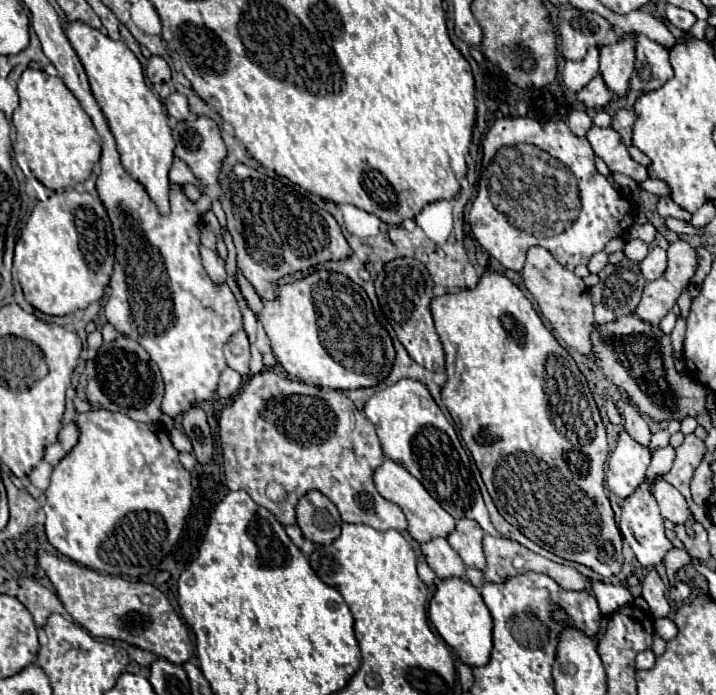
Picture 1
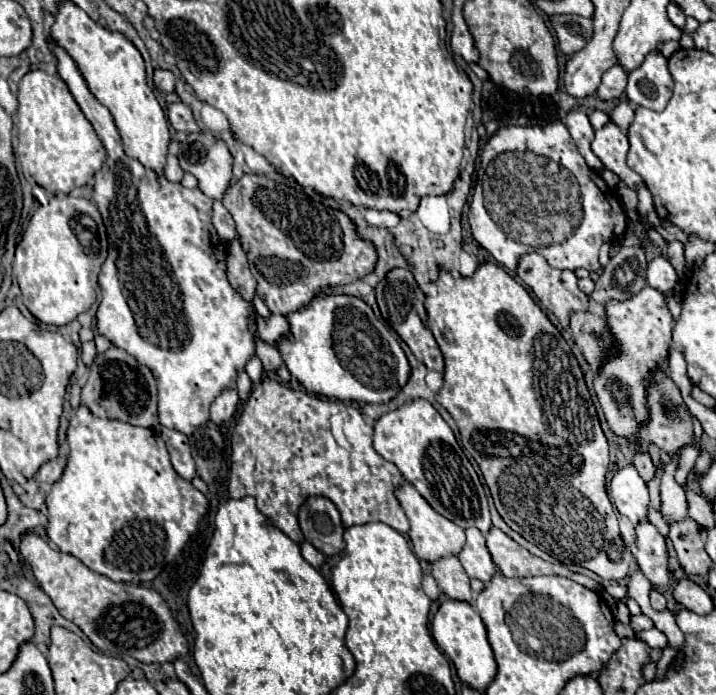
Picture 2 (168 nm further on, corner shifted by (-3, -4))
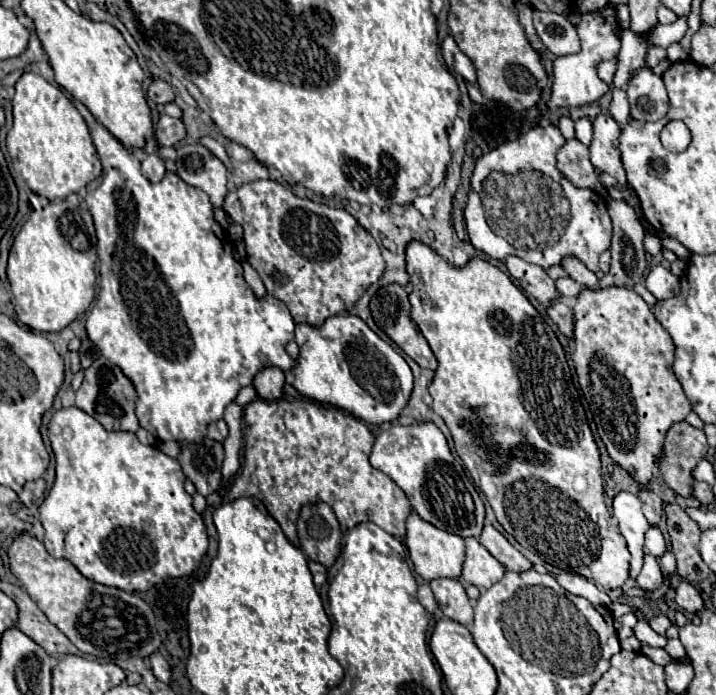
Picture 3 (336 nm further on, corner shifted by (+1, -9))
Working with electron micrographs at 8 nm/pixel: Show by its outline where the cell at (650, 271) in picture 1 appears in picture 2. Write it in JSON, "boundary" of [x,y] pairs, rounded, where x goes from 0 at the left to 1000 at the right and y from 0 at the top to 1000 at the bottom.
{"boundary":[[[919,368],[905,380],[905,409],[925,420],[939,420],[947,409],[944,388],[927,368]]]}

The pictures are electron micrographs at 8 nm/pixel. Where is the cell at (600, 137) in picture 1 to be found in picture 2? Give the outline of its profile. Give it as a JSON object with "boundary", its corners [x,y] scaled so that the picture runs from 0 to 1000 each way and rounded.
{"boundary":[[[846,178],[844,184],[832,187],[832,199],[827,201],[827,219],[841,230],[844,242],[855,245],[874,268],[883,273],[891,273],[899,268],[897,256],[874,236],[874,222],[877,222],[877,199],[860,178]]]}

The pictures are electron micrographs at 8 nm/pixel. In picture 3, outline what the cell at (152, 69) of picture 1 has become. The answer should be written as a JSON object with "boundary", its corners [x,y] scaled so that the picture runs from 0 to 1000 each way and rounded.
{"boundary":[[[215,114],[212,122],[209,122],[209,128],[207,128],[207,142],[212,142],[215,148],[232,151],[232,148],[243,145],[243,131],[240,131],[240,125],[232,117]]]}

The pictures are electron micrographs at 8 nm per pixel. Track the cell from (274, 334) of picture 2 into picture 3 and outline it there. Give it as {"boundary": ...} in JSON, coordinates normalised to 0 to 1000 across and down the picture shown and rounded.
{"boundary":[[[134,171],[128,177],[123,177],[128,200],[131,200],[131,212],[137,217],[137,226],[142,232],[142,263],[126,275],[117,289],[131,312],[131,324],[134,324],[134,341],[137,341],[137,373],[140,373],[140,419],[137,419],[137,430],[134,439],[128,442],[123,459],[120,459],[120,479],[123,488],[137,496],[142,514],[154,517],[156,522],[162,522],[170,537],[184,548],[193,577],[190,577],[190,600],[196,614],[201,614],[207,623],[212,623],[218,632],[223,635],[279,635],[282,629],[288,629],[288,614],[296,606],[310,603],[313,588],[330,574],[332,563],[344,554],[352,554],[355,540],[369,531],[369,528],[388,528],[394,534],[402,534],[413,525],[413,517],[408,517],[399,505],[399,494],[411,488],[411,462],[408,453],[402,447],[402,442],[380,427],[372,424],[366,430],[360,430],[352,416],[346,413],[346,407],[341,404],[338,396],[338,381],[335,376],[330,376],[327,370],[327,353],[318,344],[316,332],[302,321],[299,315],[299,295],[293,292],[291,281],[268,266],[260,266],[246,249],[232,246],[229,258],[221,263],[207,260],[198,246],[196,246],[196,232],[187,229],[173,212],[170,206]]]}

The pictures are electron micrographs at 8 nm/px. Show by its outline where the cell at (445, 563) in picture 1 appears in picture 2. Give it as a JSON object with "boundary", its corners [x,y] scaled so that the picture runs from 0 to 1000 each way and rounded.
{"boundary":[[[623,800],[623,803],[603,809],[603,829],[609,832],[615,849],[620,849],[620,855],[626,860],[659,866],[654,826],[648,823],[648,817],[637,800]]]}

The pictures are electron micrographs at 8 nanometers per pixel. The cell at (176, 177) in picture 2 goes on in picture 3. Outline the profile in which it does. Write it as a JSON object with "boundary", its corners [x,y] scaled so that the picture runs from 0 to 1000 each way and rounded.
{"boundary":[[[204,223],[201,232],[198,232],[198,249],[201,255],[207,255],[209,260],[223,260],[232,249],[232,240],[229,240],[229,232],[221,226],[221,223]]]}

